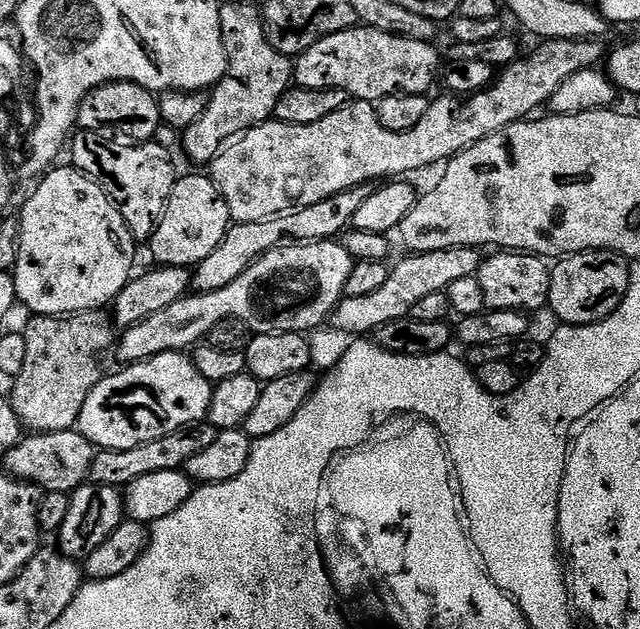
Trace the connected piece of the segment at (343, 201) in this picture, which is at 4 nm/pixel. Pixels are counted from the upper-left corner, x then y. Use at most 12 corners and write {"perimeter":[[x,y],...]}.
{"perimeter":[[373,183],[260,222],[231,223],[193,269],[224,290],[287,241],[341,237]]}

